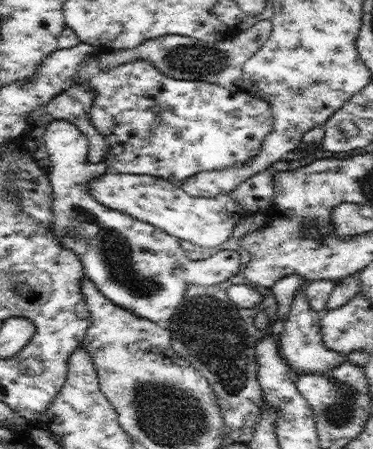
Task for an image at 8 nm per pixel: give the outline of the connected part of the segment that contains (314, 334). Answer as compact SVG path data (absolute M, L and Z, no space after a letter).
M300 287L300 291L296 291L296 295L294 295L294 301L292 301L292 307L290 307L290 315L284 319L284 329L278 335L280 355L286 359L290 371L294 371L296 377L300 373L316 373L316 375L322 375L324 371L328 371L332 367L338 367L338 365L342 365L346 361L344 355L340 355L340 353L324 347L320 319L322 319L322 313L310 309L306 289Z

